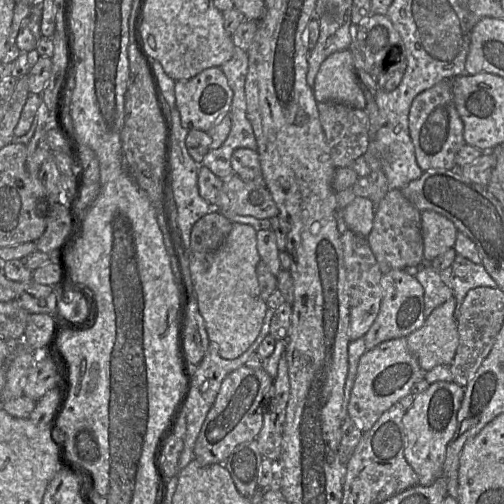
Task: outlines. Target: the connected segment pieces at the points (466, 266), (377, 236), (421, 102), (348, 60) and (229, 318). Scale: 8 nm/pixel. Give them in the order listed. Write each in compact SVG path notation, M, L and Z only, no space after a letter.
M456 254L451 266L442 271L435 270L430 264L425 264L415 278L424 289L426 318L436 307L454 297L456 299L454 315L457 319L469 290L480 286L498 287L482 264L475 264L460 254Z
M390 189L375 206L373 226L366 239L382 274L423 263L421 211L403 196L400 189Z
M444 79L435 86L419 93L409 110L409 134L415 149L415 157L421 170L454 169L455 156L465 145L463 122L454 104L452 79Z
M350 49L335 52L321 64L313 85L317 103L336 101L365 109L365 96L357 82Z
M233 223L223 243L214 251L192 253L190 273L210 342L218 346L224 359L244 353L259 335L268 310L261 297L256 266L261 261L257 250L257 231L249 224Z

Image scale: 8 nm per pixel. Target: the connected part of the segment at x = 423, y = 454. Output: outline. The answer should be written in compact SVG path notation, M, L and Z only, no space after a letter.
M438 381L416 396L406 410L402 423L406 435L404 456L418 477L418 484L430 485L443 474L446 448L457 426L457 413L464 388L455 382Z

